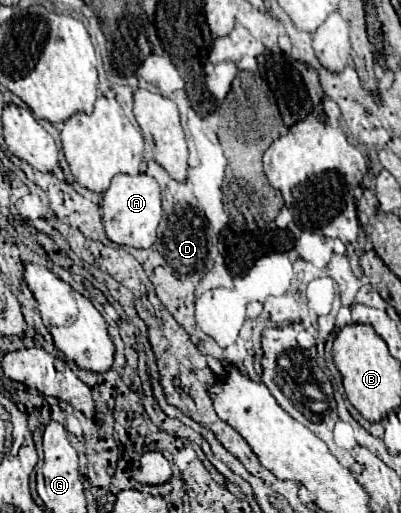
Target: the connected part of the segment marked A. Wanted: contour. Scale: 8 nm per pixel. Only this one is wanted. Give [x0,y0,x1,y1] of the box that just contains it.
[102,174,162,248]

